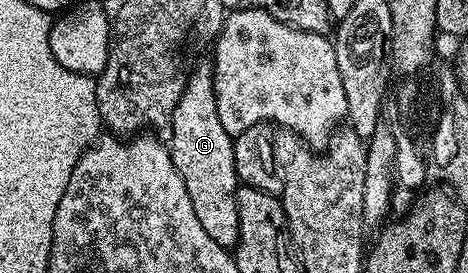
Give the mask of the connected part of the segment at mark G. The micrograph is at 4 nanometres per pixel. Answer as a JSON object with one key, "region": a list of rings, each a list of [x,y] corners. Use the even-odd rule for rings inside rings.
{"region":[[[208,69],[197,70],[188,75],[185,91],[173,113],[173,132],[168,135],[167,145],[173,158],[175,168],[187,188],[187,196],[191,196],[191,208],[195,208],[195,216],[199,224],[203,224],[203,232],[215,240],[215,244],[226,248],[236,247],[239,240],[239,208],[237,207],[237,173],[235,172],[235,152],[233,151],[234,135],[223,128],[219,121],[219,112],[215,108],[215,88],[213,75]]]}

